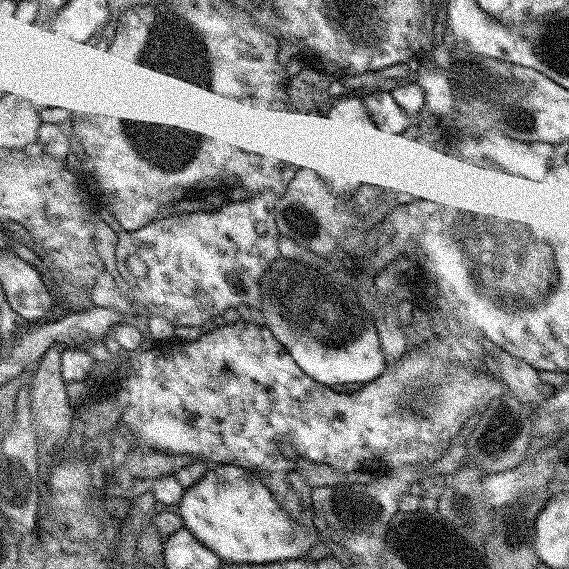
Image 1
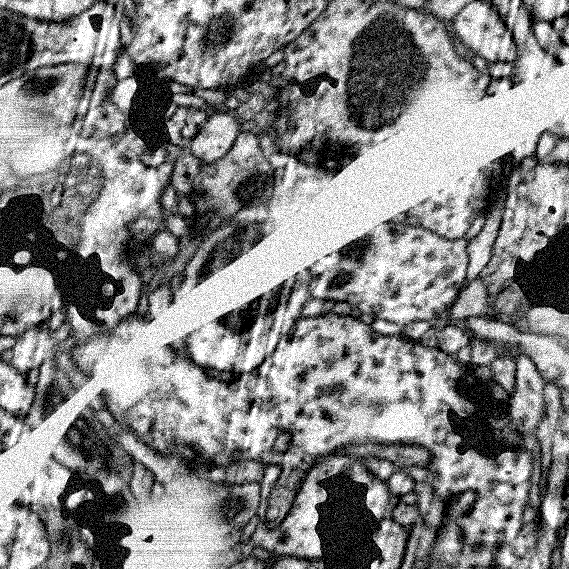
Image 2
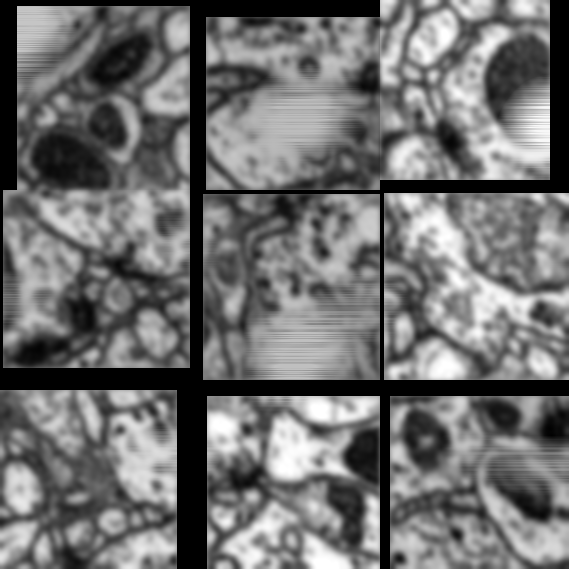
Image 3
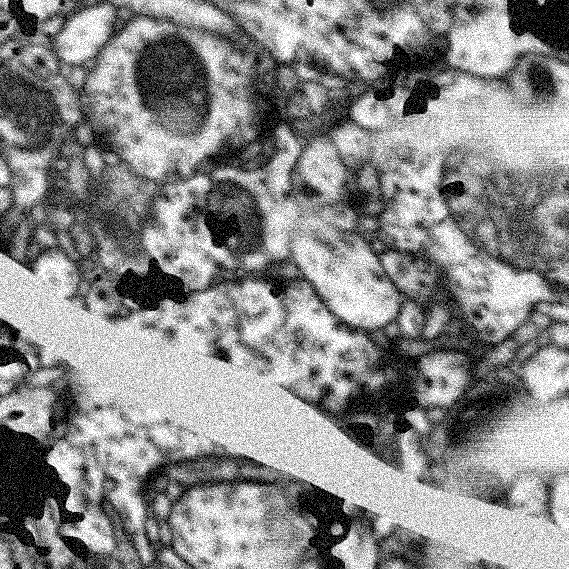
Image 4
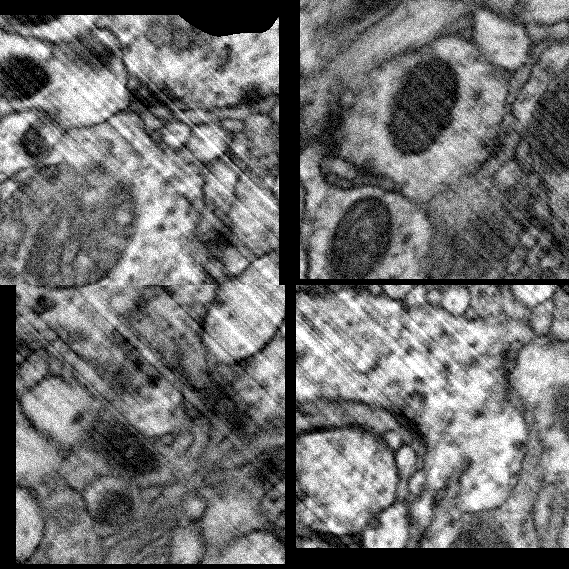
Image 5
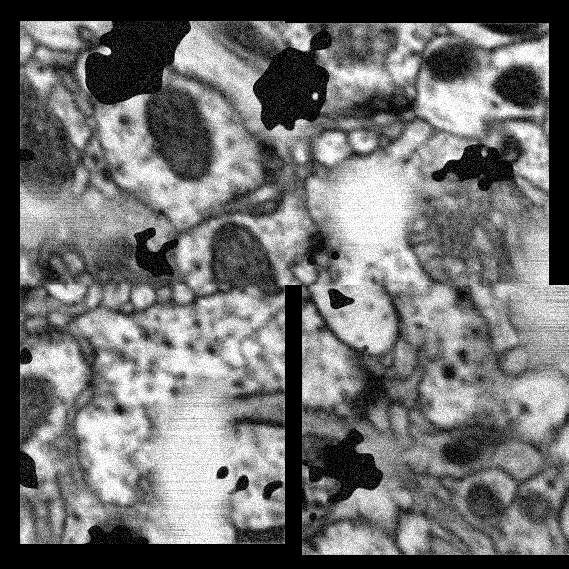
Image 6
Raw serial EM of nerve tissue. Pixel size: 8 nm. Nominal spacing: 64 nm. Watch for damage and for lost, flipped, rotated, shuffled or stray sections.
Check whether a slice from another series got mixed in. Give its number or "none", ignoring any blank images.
none

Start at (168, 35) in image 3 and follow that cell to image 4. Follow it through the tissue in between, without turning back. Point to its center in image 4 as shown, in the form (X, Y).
(549, 374)

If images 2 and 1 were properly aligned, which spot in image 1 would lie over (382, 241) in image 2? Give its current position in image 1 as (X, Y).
(199, 233)

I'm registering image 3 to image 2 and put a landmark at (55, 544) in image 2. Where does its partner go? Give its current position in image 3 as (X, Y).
(165, 150)

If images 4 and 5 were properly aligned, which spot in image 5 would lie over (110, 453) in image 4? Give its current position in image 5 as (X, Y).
(458, 410)

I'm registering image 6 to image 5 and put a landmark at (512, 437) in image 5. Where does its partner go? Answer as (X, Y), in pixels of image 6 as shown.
(86, 432)

